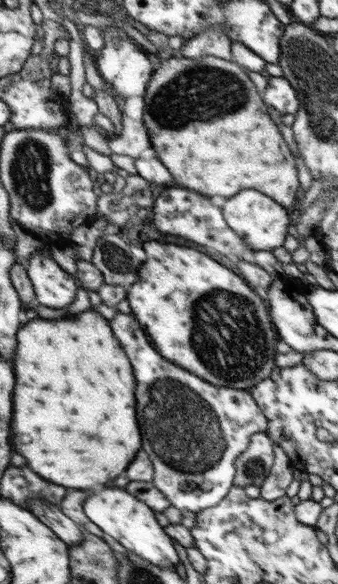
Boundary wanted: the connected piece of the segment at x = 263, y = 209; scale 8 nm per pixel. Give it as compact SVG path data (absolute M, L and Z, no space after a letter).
M240 191L240 195L234 194L231 198L226 198L222 207L227 226L244 239L250 249L272 251L278 245L282 245L288 217L286 217L286 211L271 196L262 195L258 191Z

